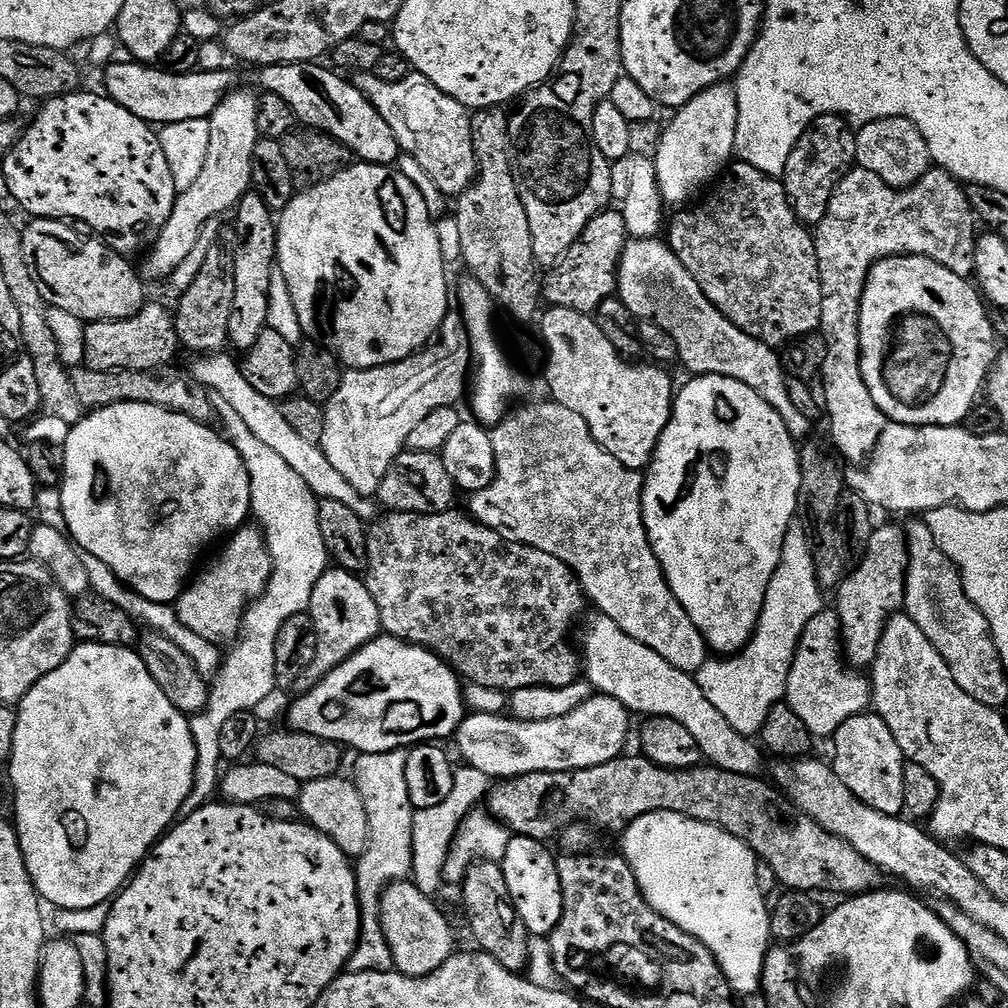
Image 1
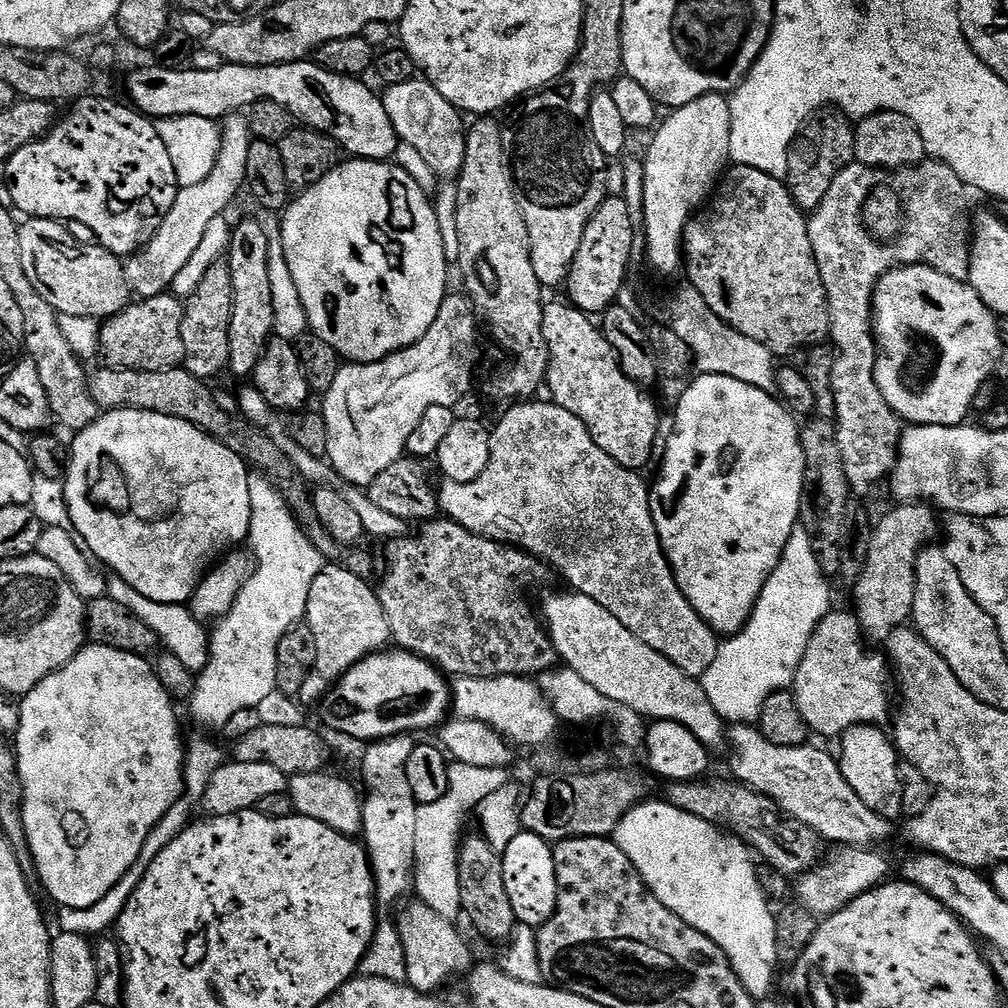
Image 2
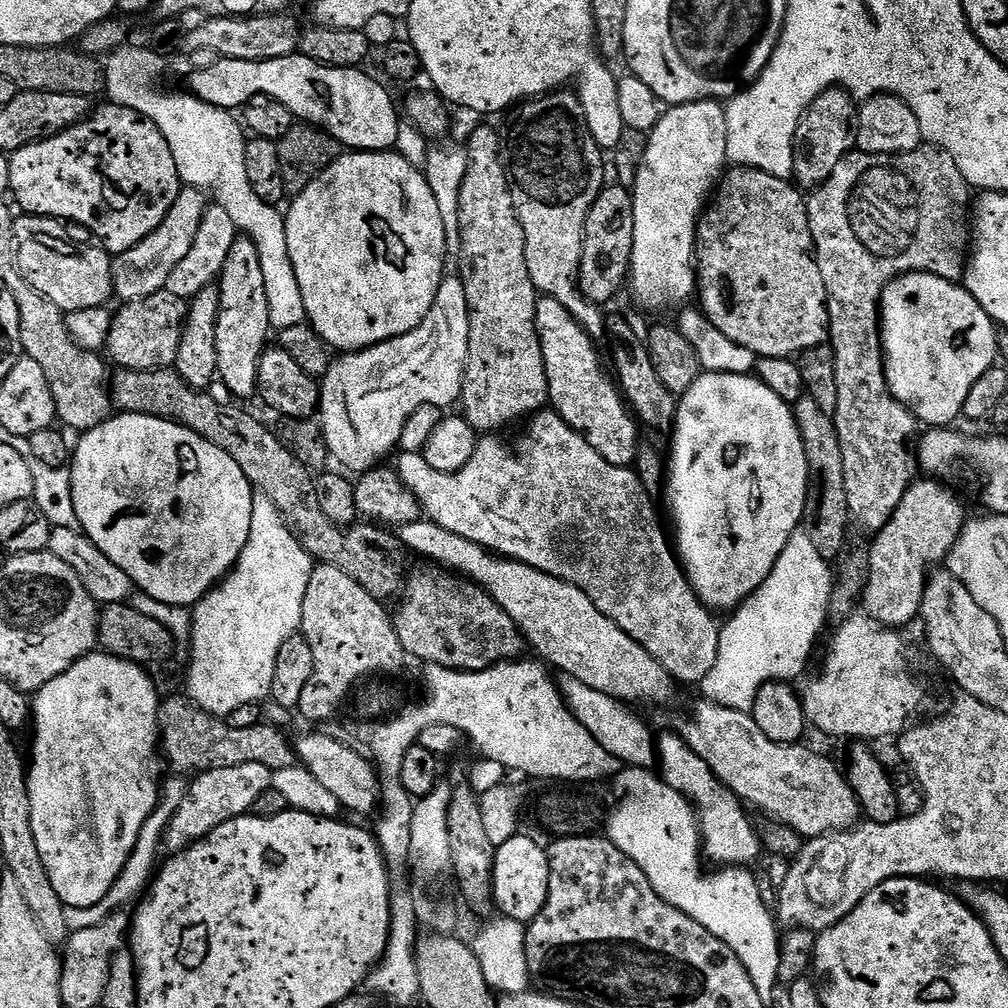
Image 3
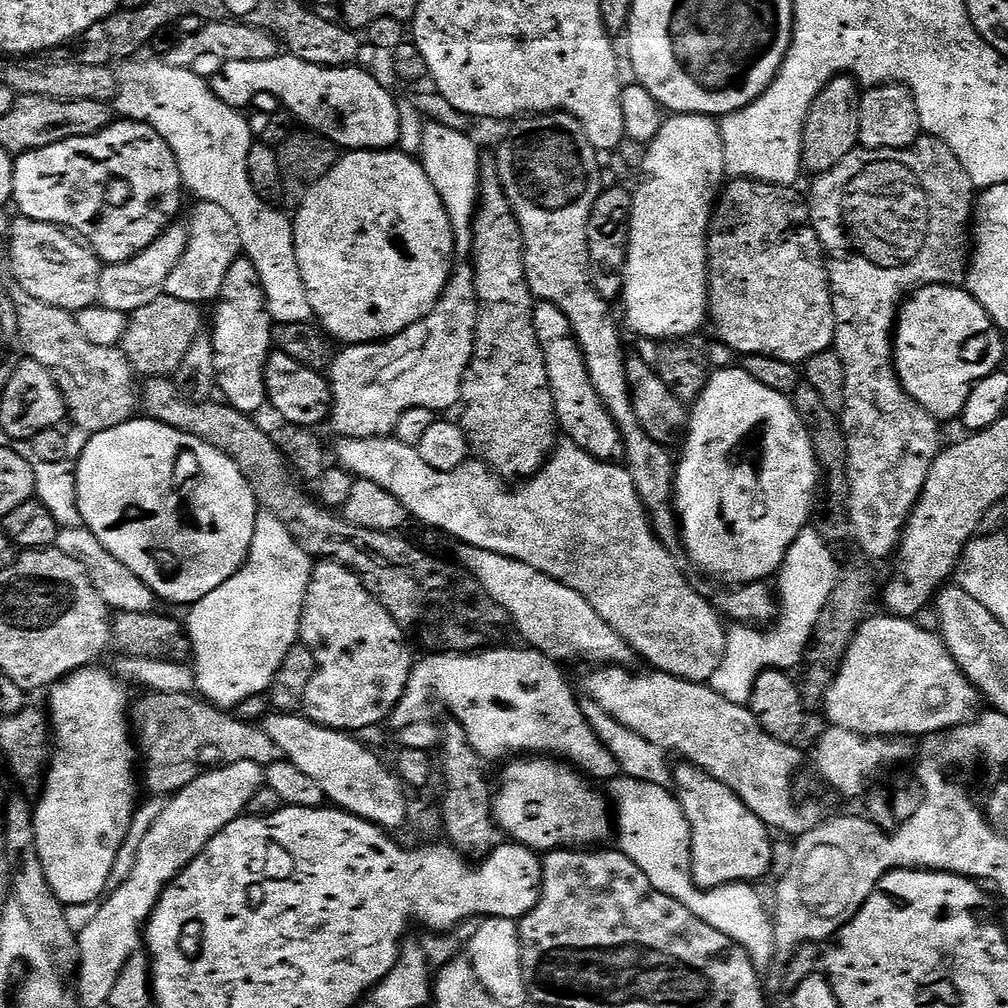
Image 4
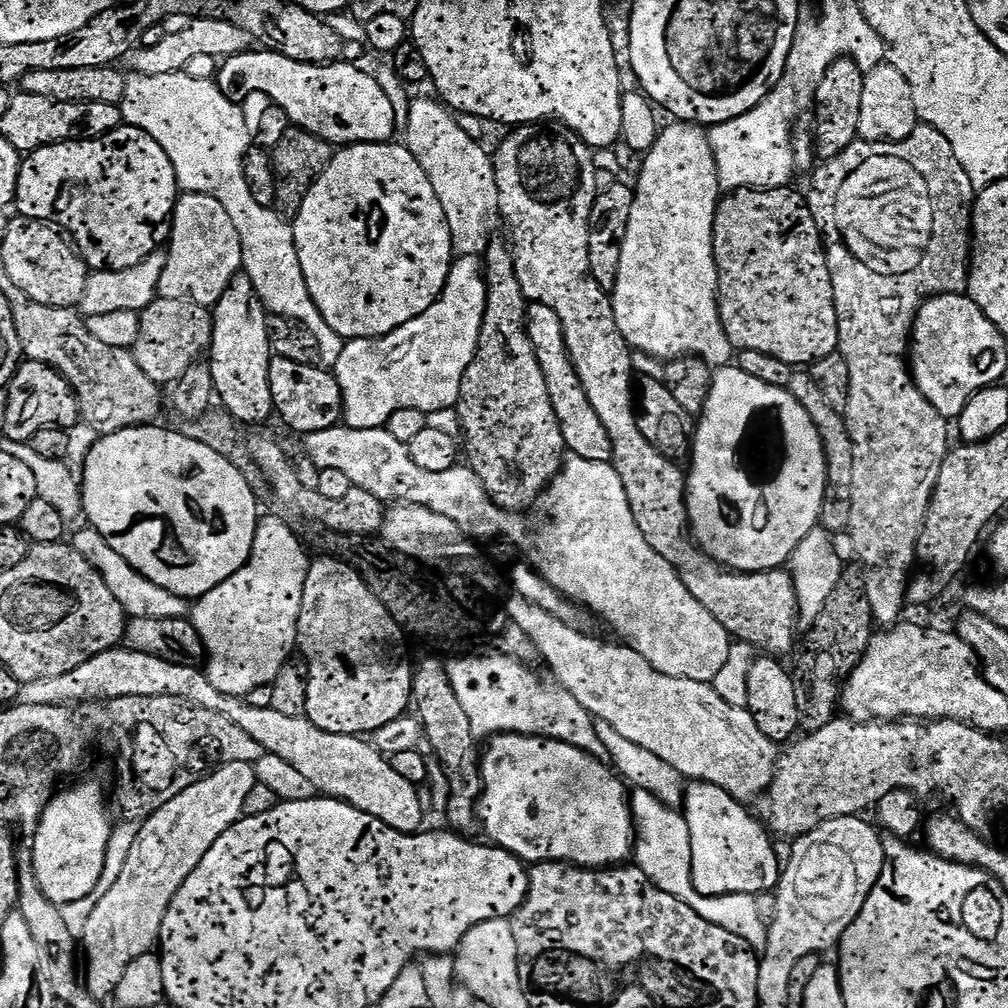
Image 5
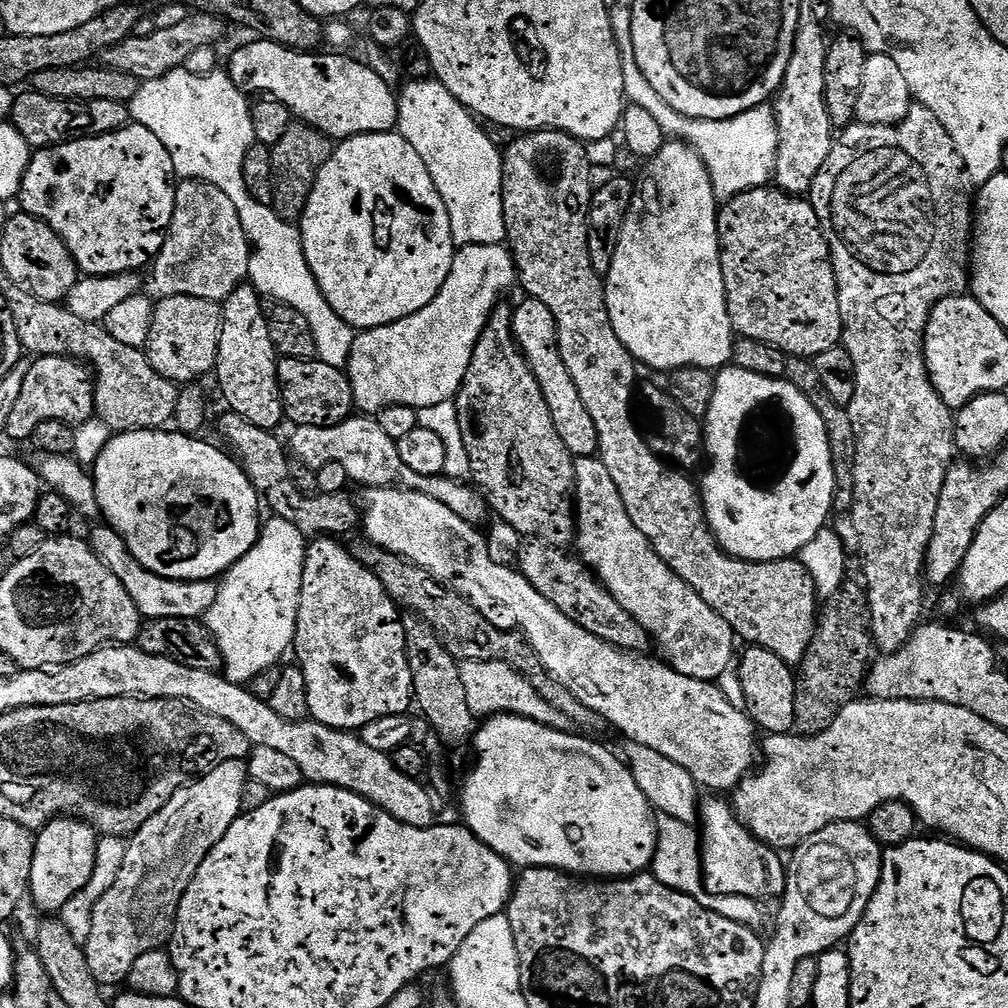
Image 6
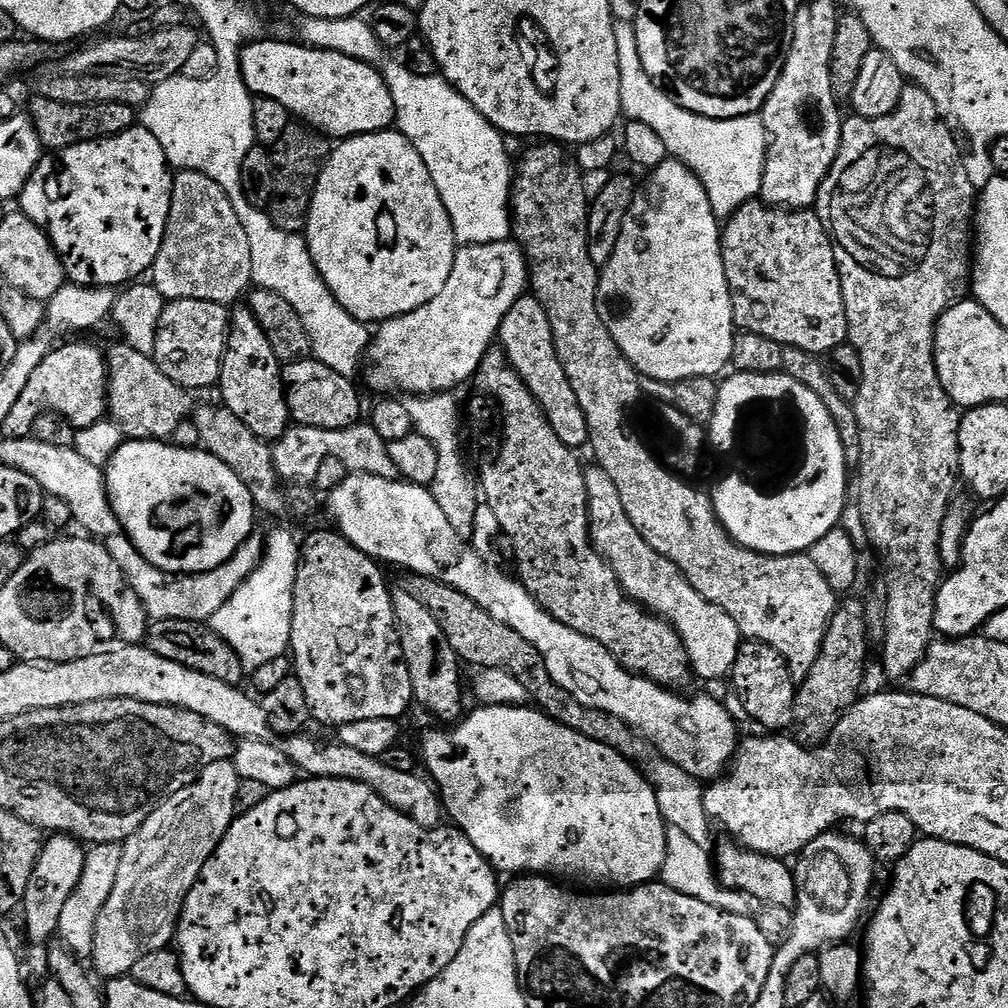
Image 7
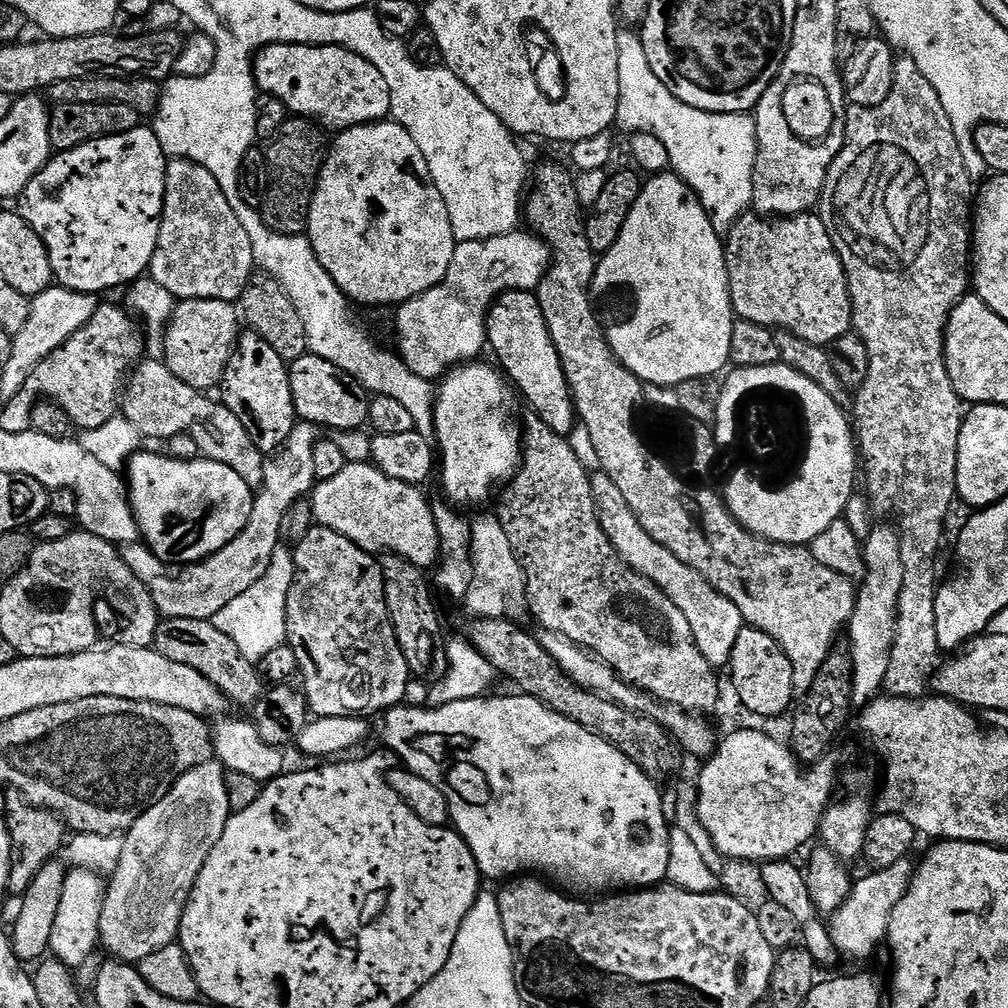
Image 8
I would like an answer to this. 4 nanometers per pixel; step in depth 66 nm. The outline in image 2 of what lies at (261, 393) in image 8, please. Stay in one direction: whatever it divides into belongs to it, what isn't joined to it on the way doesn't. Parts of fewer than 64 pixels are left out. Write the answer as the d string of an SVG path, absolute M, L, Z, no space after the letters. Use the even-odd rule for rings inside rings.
M259 219L244 220L233 227L226 253L233 282L227 367L236 376L251 377L261 353L264 352L265 344L274 332L274 298L270 294L270 254L273 250Z

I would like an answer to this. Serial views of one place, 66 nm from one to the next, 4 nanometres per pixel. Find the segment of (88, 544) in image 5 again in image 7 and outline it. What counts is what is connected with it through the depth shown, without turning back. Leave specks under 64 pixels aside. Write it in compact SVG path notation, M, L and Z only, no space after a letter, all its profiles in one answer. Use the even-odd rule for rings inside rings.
M119 534L108 538L106 547L110 558L118 562L118 570L122 570L126 582L136 591L142 606L148 611L152 620L208 622L214 614L218 614L218 610L222 610L222 606L226 606L230 594L234 594L234 590L238 590L238 586L242 586L242 582L246 582L250 574L254 574L254 570L264 557L264 541L263 535L253 534L231 558L222 562L222 566L205 572L191 572L185 576L174 572L163 572L158 570L158 566L146 562L144 555L126 535Z

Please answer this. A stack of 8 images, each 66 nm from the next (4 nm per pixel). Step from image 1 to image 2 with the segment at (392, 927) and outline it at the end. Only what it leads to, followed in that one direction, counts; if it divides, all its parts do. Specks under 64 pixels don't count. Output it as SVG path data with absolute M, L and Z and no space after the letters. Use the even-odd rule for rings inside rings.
M413 902L399 913L400 937L406 958L407 984L419 992L439 993L440 988L455 972L467 973L473 967L472 952L460 937L455 923L439 917L430 907Z

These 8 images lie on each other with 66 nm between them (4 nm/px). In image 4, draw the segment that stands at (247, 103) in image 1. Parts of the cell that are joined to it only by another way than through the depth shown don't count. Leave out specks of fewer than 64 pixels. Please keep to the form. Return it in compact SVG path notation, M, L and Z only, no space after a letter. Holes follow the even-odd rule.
M173 222L146 250L142 250L134 258L121 264L104 264L100 269L99 304L106 310L122 310L126 313L142 310L154 298L162 295L166 286L166 278L170 278L170 270L178 266L182 254L186 254L188 230L183 223Z

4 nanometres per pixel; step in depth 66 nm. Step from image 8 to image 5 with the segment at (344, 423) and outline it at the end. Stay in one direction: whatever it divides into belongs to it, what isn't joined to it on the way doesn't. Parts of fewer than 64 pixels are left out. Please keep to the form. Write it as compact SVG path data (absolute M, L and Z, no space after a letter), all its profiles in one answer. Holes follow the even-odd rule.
M273 355L270 362L270 394L275 415L292 432L307 434L330 430L341 423L344 414L342 390L336 381L335 371L319 363L290 362L290 358Z

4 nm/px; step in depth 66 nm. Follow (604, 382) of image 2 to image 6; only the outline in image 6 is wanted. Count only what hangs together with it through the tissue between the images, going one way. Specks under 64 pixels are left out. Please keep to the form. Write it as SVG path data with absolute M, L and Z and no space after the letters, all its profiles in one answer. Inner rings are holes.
M524 298L520 305L515 305L512 313L512 336L540 384L546 406L550 406L550 418L554 418L558 438L562 438L566 450L570 450L576 458L595 457L600 447L598 430L594 426L594 418L590 418L590 410L586 410L582 402L582 394L578 394L578 386L574 386L574 378L570 378L566 370L566 362L562 362L556 341L556 319L550 310L542 302Z

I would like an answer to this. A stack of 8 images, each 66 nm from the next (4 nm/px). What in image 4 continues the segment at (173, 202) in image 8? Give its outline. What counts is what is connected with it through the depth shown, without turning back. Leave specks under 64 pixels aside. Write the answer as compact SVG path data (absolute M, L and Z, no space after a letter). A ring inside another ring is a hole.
M200 202L195 205L192 217L186 220L188 241L186 254L170 270L170 278L166 278L163 295L178 298L182 302L190 302L197 306L211 305L222 290L222 282L230 266L242 255L238 226L222 206L214 206L214 202Z

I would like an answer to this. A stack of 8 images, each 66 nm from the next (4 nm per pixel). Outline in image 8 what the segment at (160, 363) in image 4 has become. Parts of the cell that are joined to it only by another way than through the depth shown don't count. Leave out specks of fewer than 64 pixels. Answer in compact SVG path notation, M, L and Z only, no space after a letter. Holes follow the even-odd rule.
M182 300L172 312L172 321L168 324L164 339L164 365L198 390L212 390L224 379L224 371L232 350L236 347L238 333L242 324L238 319L235 303L226 300Z

